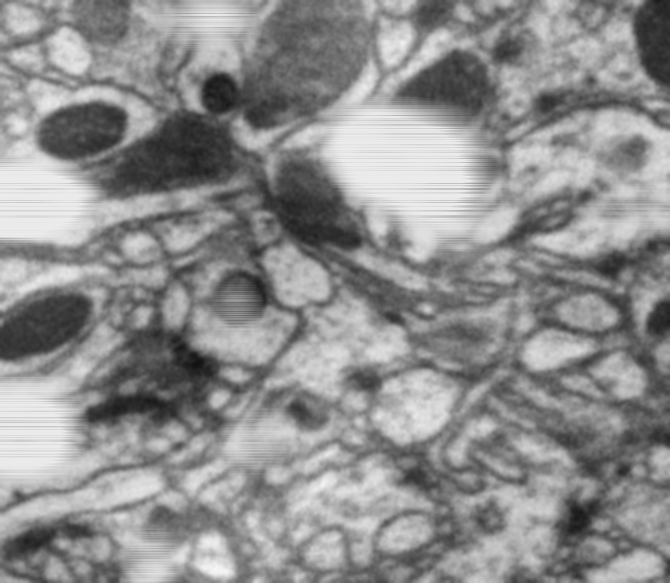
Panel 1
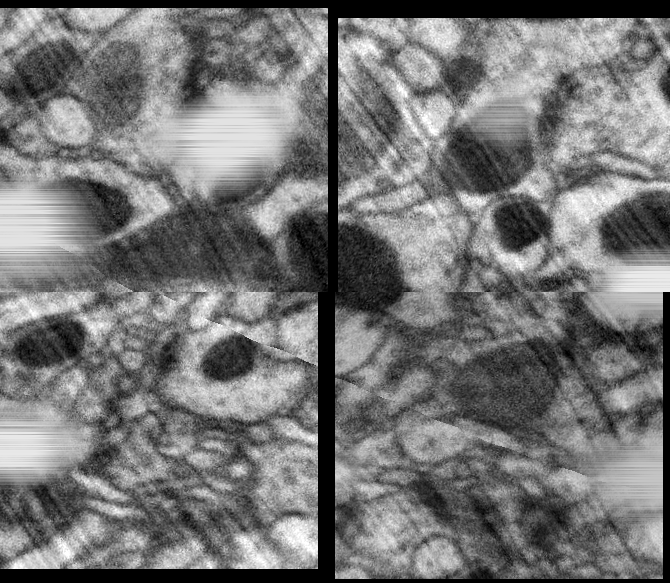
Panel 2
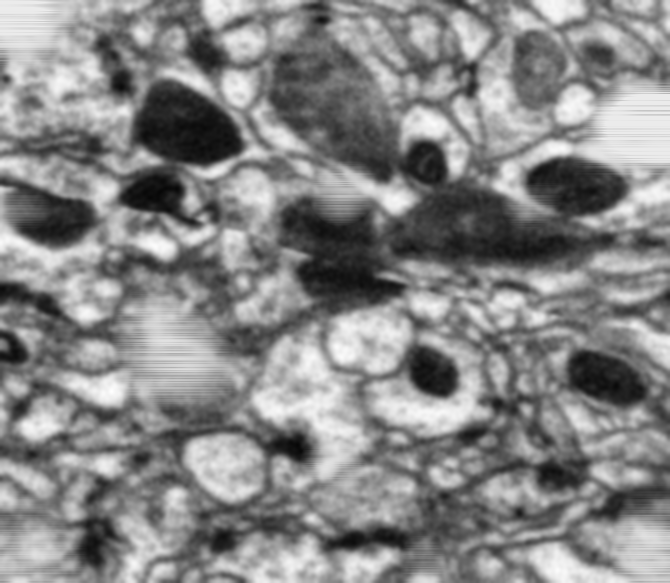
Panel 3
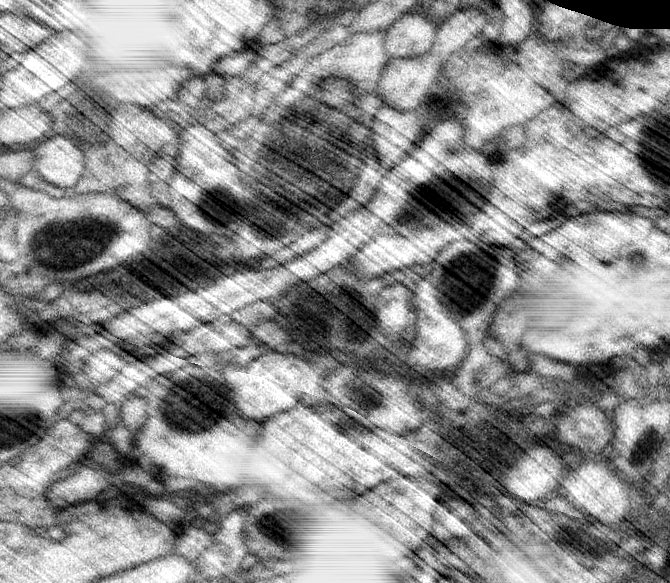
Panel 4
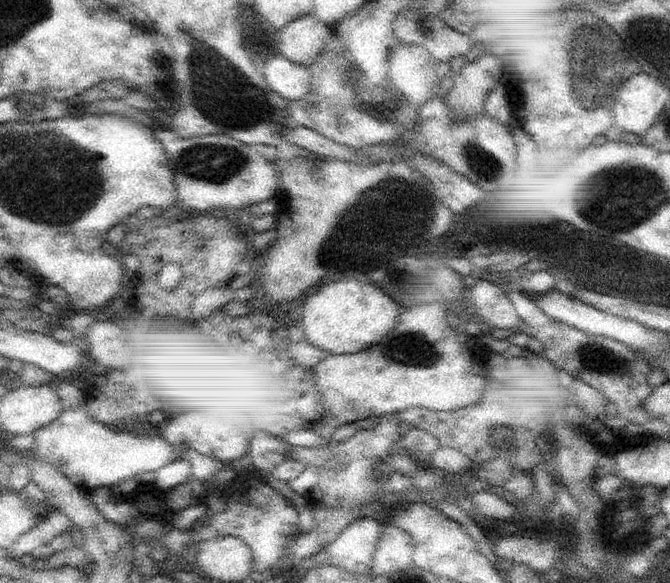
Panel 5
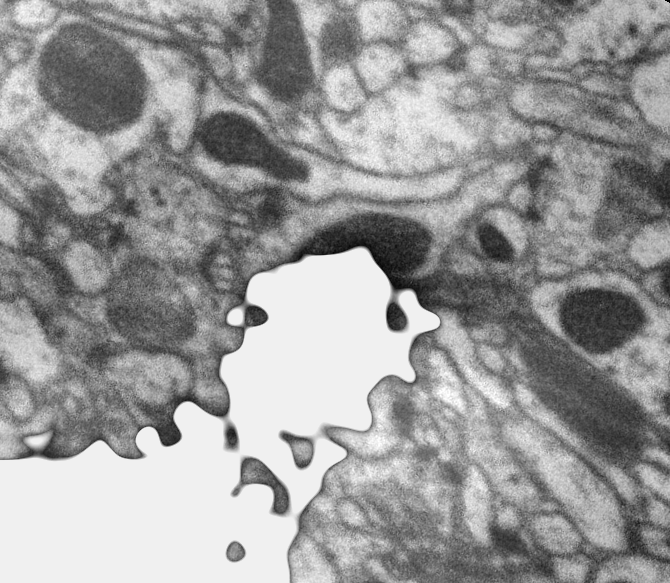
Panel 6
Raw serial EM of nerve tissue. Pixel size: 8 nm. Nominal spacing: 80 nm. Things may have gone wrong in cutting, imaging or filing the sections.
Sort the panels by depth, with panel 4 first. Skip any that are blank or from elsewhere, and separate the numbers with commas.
4, 1, 3, 2, 5, 6

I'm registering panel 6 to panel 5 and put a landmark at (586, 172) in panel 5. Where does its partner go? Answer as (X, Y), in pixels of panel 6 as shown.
(582, 285)

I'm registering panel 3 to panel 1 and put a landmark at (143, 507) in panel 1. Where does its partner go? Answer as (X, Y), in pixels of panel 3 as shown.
(503, 573)

